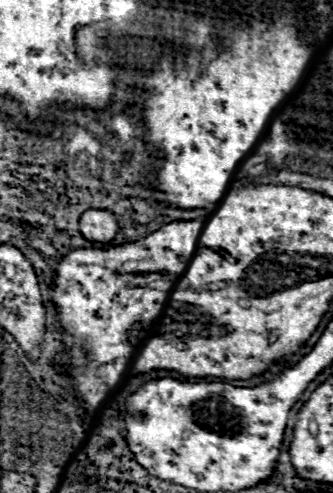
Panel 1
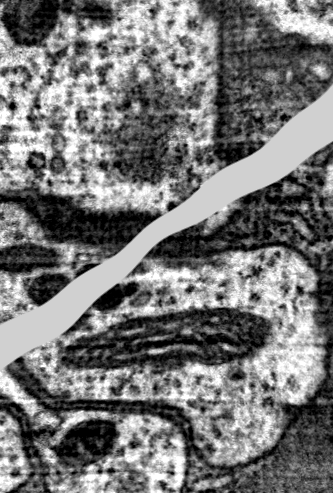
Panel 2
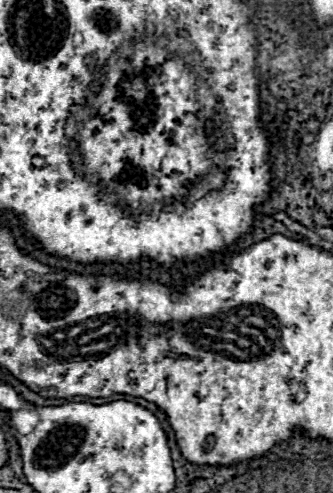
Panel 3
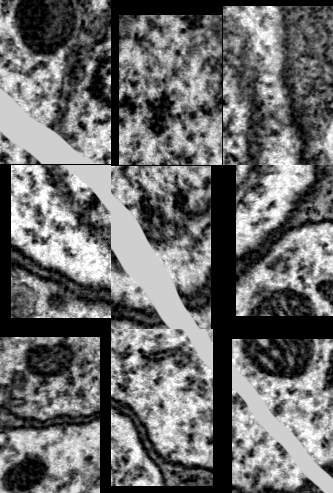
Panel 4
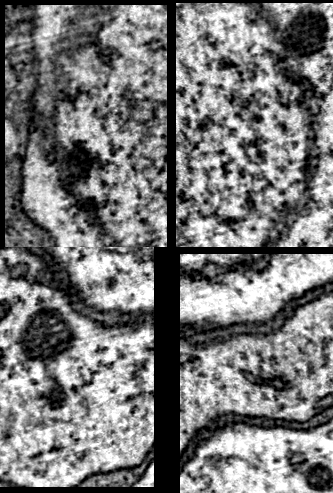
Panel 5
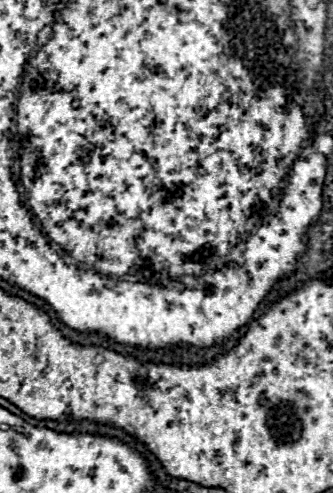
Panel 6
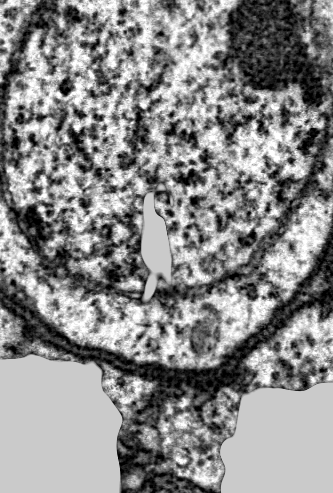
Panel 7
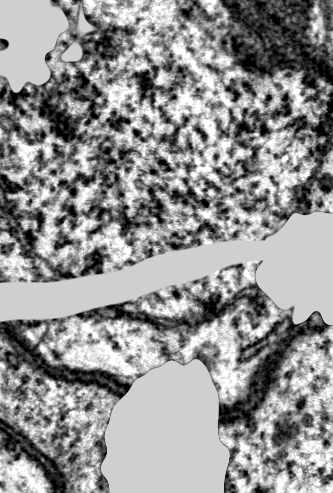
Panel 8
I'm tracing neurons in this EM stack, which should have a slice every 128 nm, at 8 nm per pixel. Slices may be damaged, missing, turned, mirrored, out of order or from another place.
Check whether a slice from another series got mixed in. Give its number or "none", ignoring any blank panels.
none

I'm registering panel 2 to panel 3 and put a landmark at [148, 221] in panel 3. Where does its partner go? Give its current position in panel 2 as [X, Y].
[143, 215]

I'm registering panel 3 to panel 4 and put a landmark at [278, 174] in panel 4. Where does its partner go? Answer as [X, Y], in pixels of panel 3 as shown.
[259, 193]

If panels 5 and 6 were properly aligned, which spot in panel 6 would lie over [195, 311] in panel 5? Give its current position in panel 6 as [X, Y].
[150, 304]

